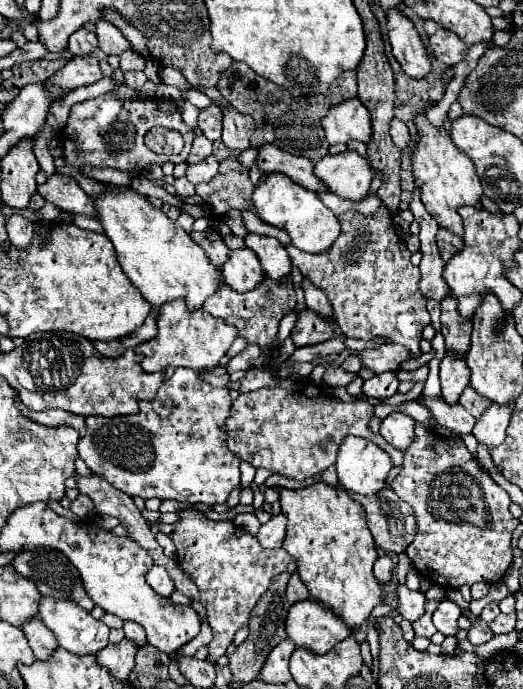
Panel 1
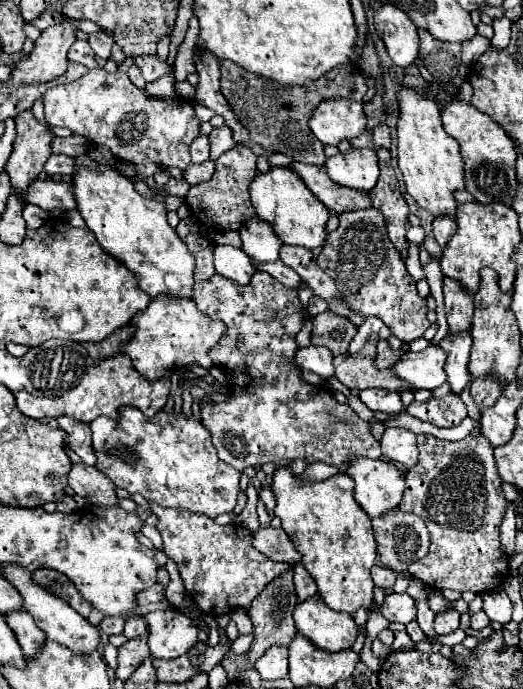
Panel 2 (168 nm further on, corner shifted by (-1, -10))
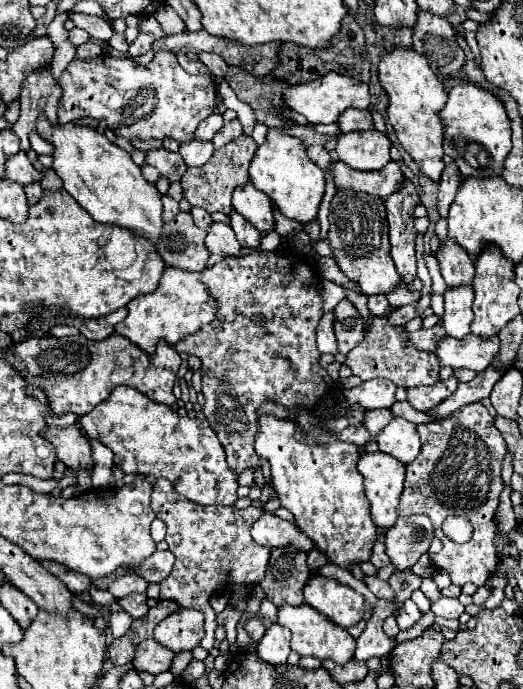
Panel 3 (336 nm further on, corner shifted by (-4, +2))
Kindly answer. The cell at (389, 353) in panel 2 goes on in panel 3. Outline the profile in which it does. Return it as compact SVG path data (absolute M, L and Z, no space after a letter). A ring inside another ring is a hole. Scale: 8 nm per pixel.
M436 324L436 326L430 328L430 330L418 330L418 332L414 332L414 334L406 332L408 342L412 342L418 350L426 350L426 352L432 352L432 342L436 344L436 336L444 336L444 334L446 334L446 332L444 332L444 328L442 328L440 324Z

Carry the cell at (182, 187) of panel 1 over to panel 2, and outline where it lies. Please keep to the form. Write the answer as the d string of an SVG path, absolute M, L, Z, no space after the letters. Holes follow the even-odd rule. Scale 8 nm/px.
M169 178L167 184L165 184L165 190L167 190L167 194L173 194L173 196L181 196L181 198L185 198L187 192L189 192L189 182L185 182L183 178L181 178L181 180Z

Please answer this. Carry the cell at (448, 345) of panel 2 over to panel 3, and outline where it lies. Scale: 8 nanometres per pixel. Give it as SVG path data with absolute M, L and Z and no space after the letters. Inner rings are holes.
M470 286L450 288L444 292L446 308L442 316L442 326L448 336L462 340L470 332L470 322L474 318L472 300L474 300L474 290Z

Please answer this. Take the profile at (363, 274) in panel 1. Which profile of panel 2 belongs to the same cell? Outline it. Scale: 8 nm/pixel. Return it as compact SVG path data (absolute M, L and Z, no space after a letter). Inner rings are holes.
M377 208L343 212L339 216L337 230L329 234L327 244L317 256L317 264L329 278L335 280L351 310L363 314L365 318L381 318L391 328L391 334L403 342L421 338L429 328L427 304L423 298L419 298L415 282L389 240L383 214L377 212Z

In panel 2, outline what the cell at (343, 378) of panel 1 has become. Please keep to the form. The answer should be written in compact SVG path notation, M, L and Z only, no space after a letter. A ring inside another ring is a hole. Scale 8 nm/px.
M309 346L309 348L299 348L297 350L297 366L307 368L311 372L321 374L323 378L329 378L335 374L333 368L333 356L325 346Z

